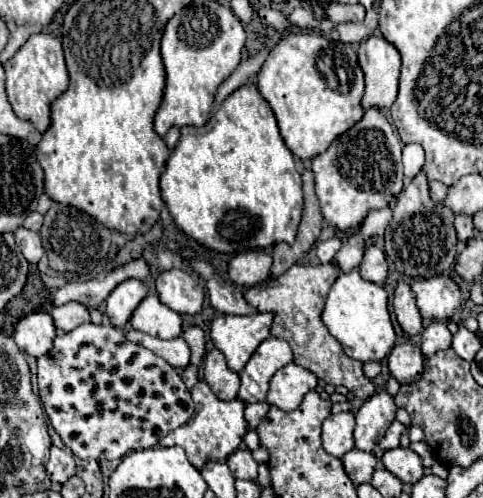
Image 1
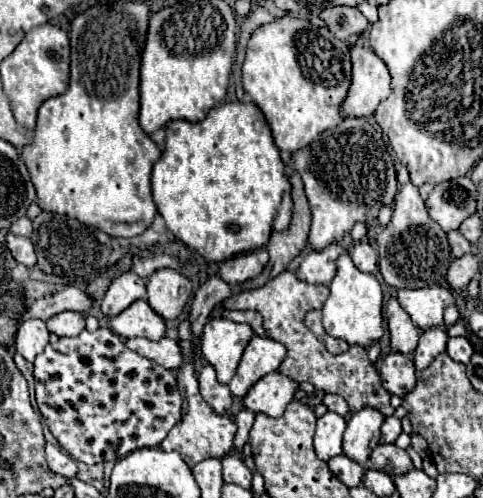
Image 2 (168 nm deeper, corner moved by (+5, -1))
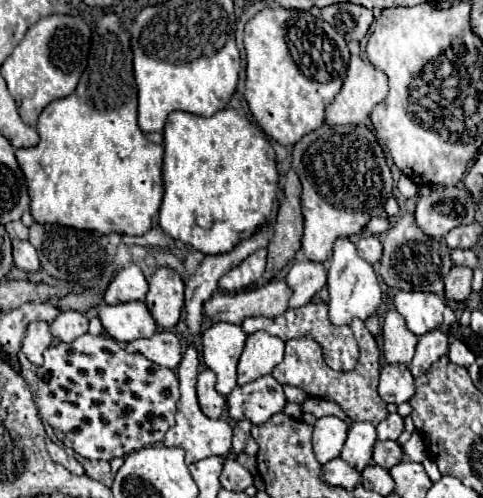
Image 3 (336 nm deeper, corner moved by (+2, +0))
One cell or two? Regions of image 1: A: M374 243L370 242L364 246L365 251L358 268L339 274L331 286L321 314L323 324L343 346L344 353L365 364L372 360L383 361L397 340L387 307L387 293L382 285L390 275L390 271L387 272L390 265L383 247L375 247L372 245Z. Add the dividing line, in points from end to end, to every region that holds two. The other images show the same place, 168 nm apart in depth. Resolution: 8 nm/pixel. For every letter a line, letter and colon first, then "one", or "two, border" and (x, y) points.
A: two, border (359, 268), (359, 273), (365, 279), (381, 284)

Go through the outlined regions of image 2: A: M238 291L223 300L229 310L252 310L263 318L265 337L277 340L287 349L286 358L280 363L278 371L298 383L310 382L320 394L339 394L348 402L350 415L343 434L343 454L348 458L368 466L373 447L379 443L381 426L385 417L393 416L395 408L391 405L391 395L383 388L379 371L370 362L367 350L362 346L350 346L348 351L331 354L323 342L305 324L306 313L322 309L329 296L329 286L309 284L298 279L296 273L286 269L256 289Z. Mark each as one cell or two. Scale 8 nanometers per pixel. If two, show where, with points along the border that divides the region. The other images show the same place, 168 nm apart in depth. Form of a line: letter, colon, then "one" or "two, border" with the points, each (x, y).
A: two, border (351, 413), (369, 405), (376, 407), (385, 416)

